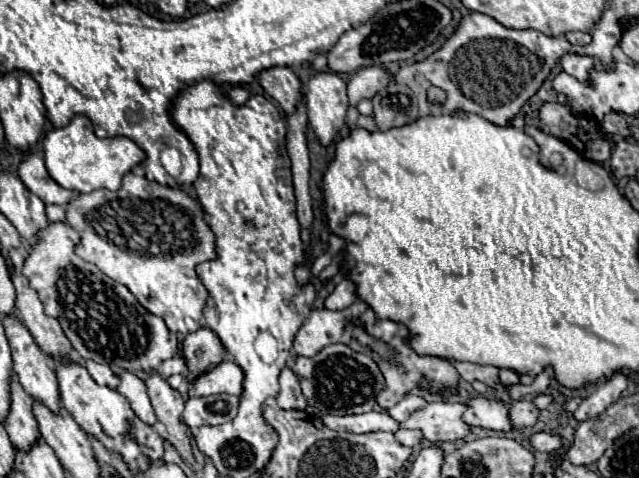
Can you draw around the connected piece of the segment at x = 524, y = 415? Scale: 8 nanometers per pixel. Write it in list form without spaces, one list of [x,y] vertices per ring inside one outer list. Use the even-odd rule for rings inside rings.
[[[518,400],[512,402],[512,410],[510,410],[510,420],[518,426],[518,428],[530,428],[536,424],[540,410],[536,408],[536,404],[532,400]]]

